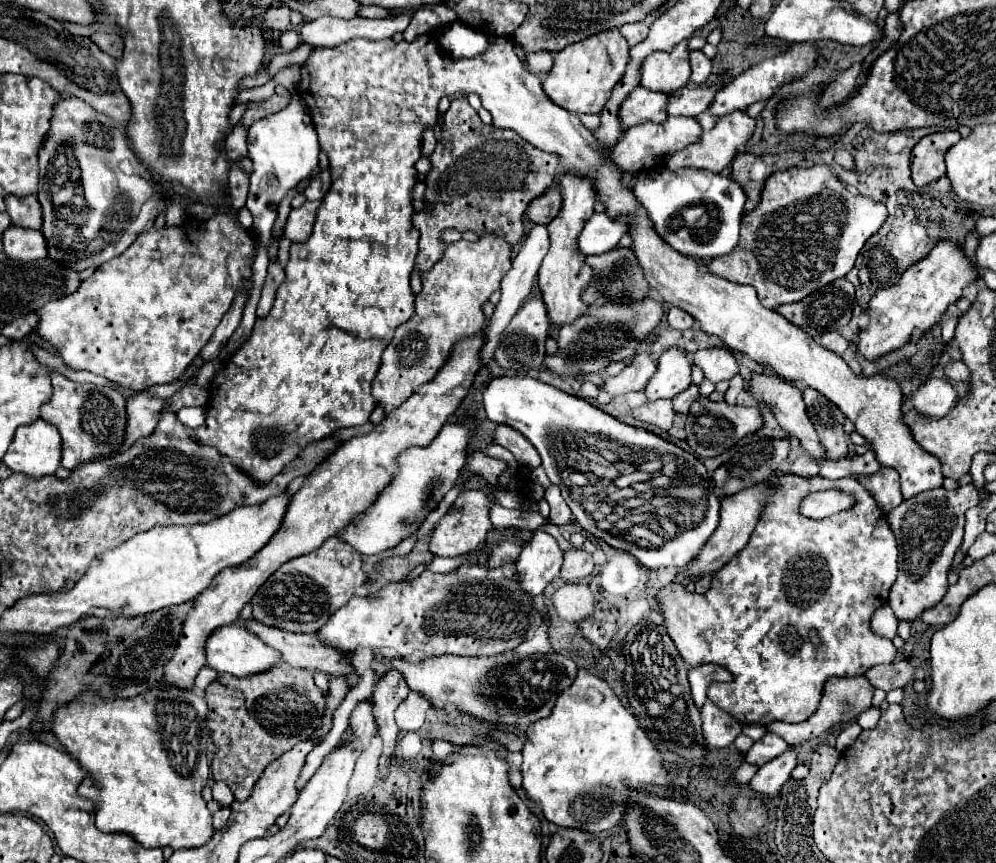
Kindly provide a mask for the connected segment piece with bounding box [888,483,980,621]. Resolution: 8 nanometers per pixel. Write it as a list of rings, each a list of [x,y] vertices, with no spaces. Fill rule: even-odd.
[[[968,483],[966,487],[958,487],[954,491],[948,491],[944,487],[930,489],[930,491],[924,491],[920,495],[914,495],[912,499],[900,503],[900,507],[898,507],[898,539],[896,539],[898,547],[900,547],[900,571],[898,571],[898,579],[892,585],[890,597],[888,597],[888,605],[892,607],[892,611],[896,613],[898,619],[912,621],[912,619],[920,617],[920,613],[924,609],[936,605],[944,597],[944,591],[948,587],[948,581],[946,581],[948,569],[952,565],[952,559],[954,559],[956,551],[962,545],[964,515],[970,507],[974,507],[978,503],[980,503],[980,495],[978,495],[978,489],[972,483]]]

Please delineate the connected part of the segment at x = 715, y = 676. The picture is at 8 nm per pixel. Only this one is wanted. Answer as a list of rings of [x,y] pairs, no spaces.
[[[704,663],[700,667],[692,667],[688,671],[688,679],[690,679],[690,687],[692,687],[692,697],[696,707],[700,709],[706,701],[706,691],[710,687],[710,683],[716,681],[728,681],[730,671],[720,667],[720,665],[712,665],[712,663]]]

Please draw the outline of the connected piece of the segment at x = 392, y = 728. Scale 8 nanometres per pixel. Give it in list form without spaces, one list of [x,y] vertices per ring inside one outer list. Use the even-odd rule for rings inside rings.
[[[388,671],[386,675],[382,675],[376,683],[372,701],[376,703],[376,721],[378,721],[378,735],[384,741],[384,749],[382,749],[382,757],[380,757],[380,771],[382,775],[386,775],[386,767],[388,767],[388,757],[394,755],[396,749],[396,741],[400,735],[400,729],[394,721],[394,711],[396,707],[404,701],[404,697],[410,693],[406,679],[400,671]]]

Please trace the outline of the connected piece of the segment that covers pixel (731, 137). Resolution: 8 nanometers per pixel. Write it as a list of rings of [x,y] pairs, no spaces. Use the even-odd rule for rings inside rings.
[[[734,111],[734,115],[726,115],[724,119],[716,119],[716,127],[712,131],[704,131],[704,135],[700,135],[700,139],[696,143],[688,145],[684,151],[674,153],[668,159],[666,167],[668,167],[668,171],[680,171],[686,167],[696,167],[696,169],[720,173],[724,167],[730,165],[734,155],[744,149],[754,127],[756,127],[756,119],[750,119],[744,111]]]

